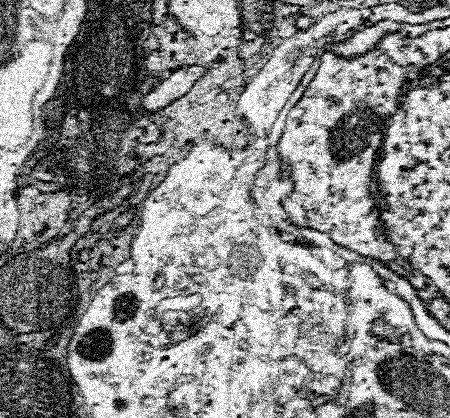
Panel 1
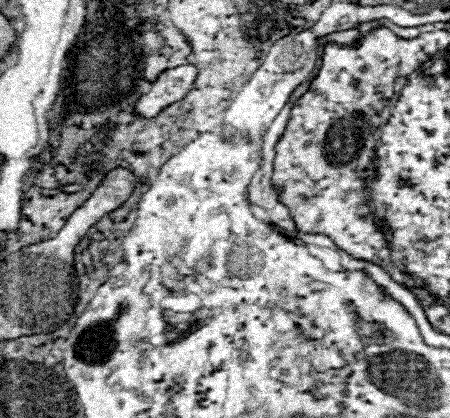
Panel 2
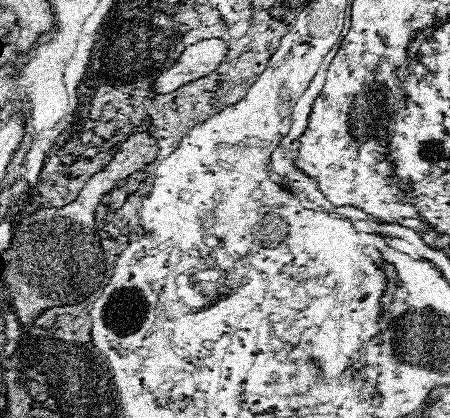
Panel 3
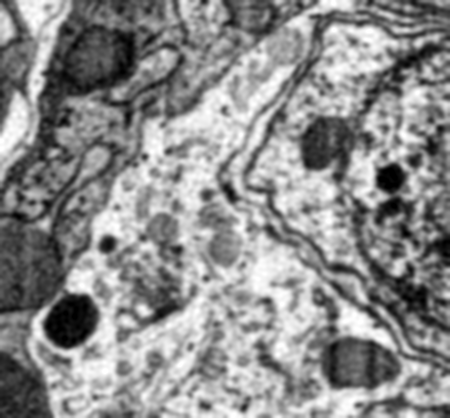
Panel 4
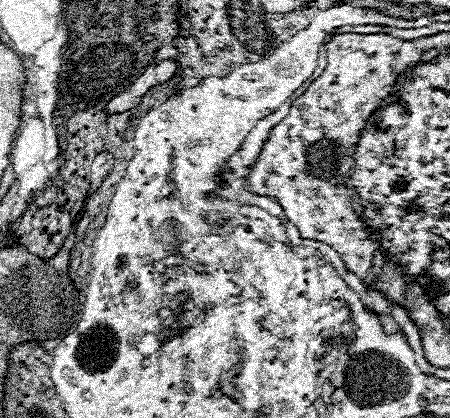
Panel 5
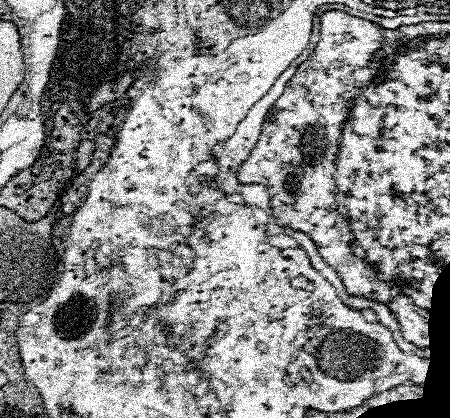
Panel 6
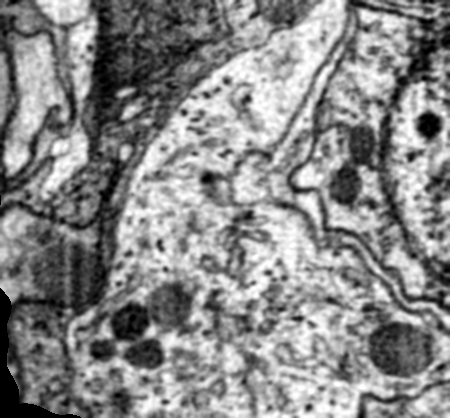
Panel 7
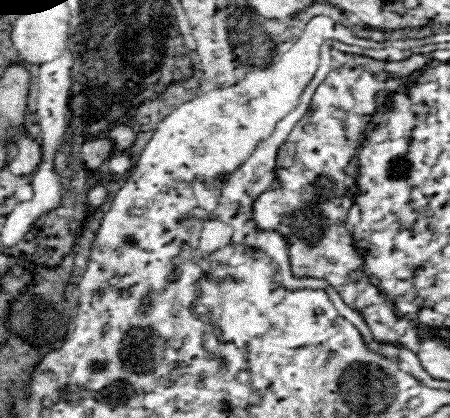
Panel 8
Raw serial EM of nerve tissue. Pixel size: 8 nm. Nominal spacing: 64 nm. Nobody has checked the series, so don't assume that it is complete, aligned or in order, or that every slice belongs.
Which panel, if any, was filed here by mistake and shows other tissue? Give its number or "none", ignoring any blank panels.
none

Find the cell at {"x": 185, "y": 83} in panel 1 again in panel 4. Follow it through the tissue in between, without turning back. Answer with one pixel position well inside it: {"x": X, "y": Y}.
{"x": 157, "y": 68}

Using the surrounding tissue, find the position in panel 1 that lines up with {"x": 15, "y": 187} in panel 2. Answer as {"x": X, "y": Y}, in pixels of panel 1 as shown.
{"x": 15, "y": 187}

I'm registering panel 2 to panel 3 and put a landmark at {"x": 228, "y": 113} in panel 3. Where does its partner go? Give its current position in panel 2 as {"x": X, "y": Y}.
{"x": 197, "y": 141}

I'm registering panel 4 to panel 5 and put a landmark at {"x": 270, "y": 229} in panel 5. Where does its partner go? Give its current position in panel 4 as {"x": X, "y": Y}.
{"x": 253, "y": 221}

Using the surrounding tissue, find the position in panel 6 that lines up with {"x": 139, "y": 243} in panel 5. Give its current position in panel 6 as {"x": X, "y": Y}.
{"x": 129, "y": 228}

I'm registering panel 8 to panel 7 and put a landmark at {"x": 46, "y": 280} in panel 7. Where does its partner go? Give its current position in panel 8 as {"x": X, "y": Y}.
{"x": 20, "y": 325}

